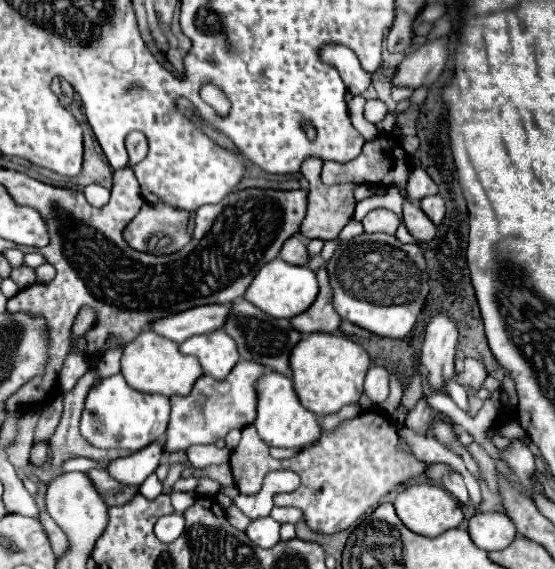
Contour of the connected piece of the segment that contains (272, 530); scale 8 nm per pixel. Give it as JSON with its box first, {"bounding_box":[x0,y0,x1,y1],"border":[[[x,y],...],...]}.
{"bounding_box":[246,516,280,548],"border":[[[270,516],[254,520],[246,530],[252,544],[256,544],[260,548],[272,548],[274,544],[278,544],[280,542],[278,532],[280,532],[280,524]]]}

